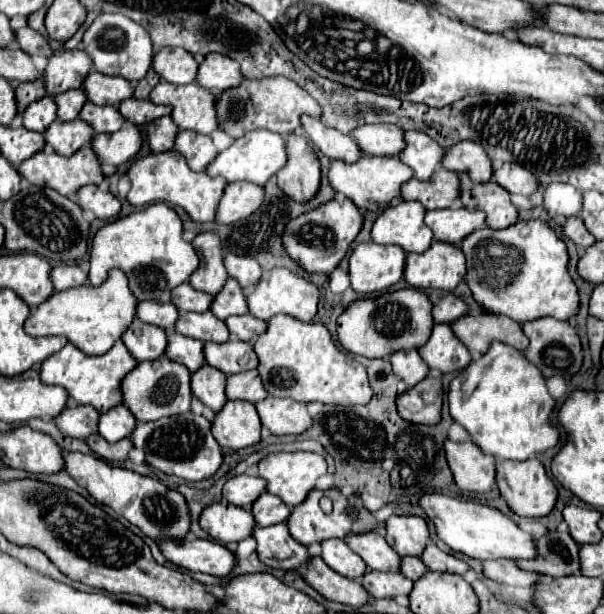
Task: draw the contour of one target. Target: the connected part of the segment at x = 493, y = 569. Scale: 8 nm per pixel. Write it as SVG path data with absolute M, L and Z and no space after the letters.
M484 560L482 562L482 572L486 578L494 580L494 582L502 582L502 584L510 584L510 586L524 586L524 588L532 588L540 576L520 570L512 560Z

